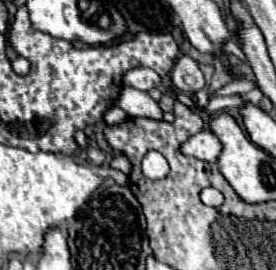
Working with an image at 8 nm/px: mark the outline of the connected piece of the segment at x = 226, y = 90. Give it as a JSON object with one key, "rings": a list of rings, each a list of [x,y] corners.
{"rings":[[[237,79],[237,81],[231,81],[231,83],[227,83],[225,87],[221,87],[221,89],[217,89],[215,91],[215,95],[233,95],[233,93],[247,93],[247,91],[251,91],[255,85],[249,81],[249,79]]]}

